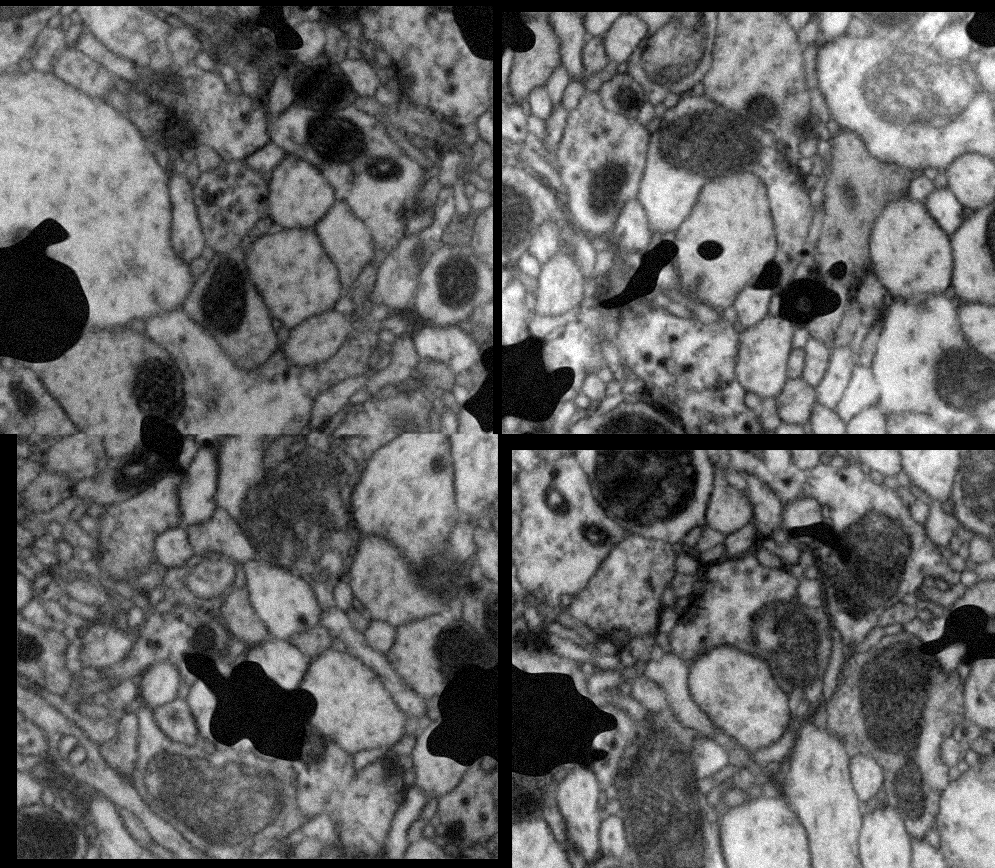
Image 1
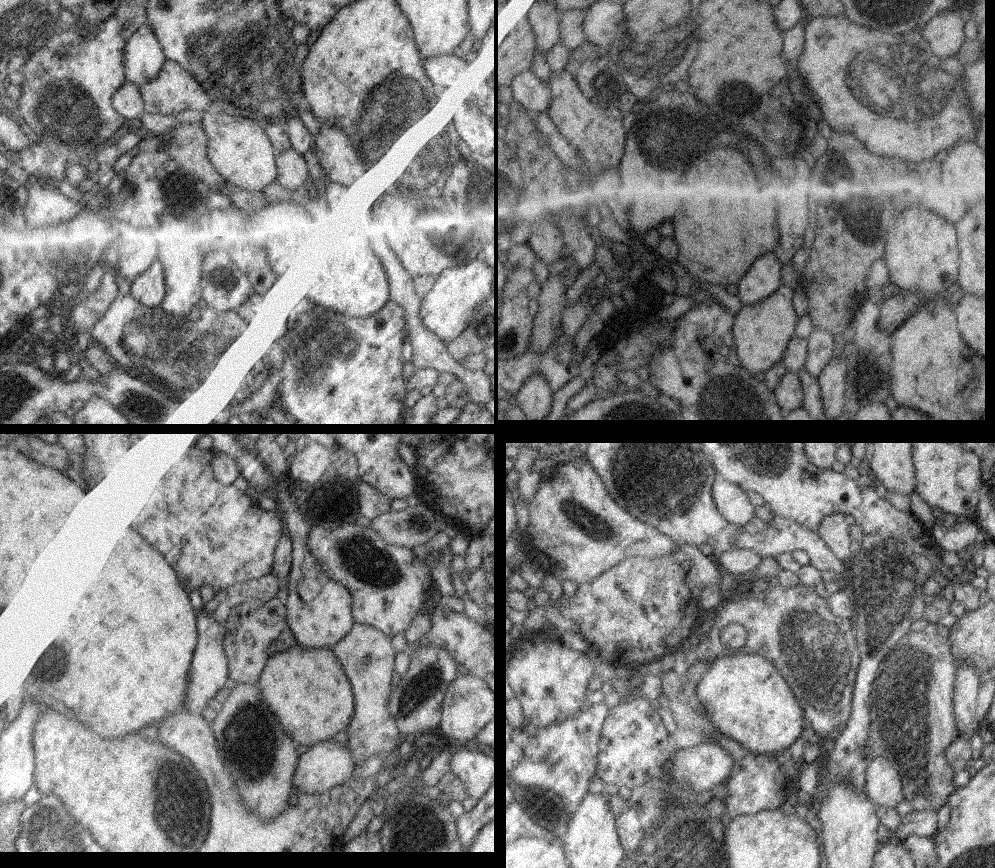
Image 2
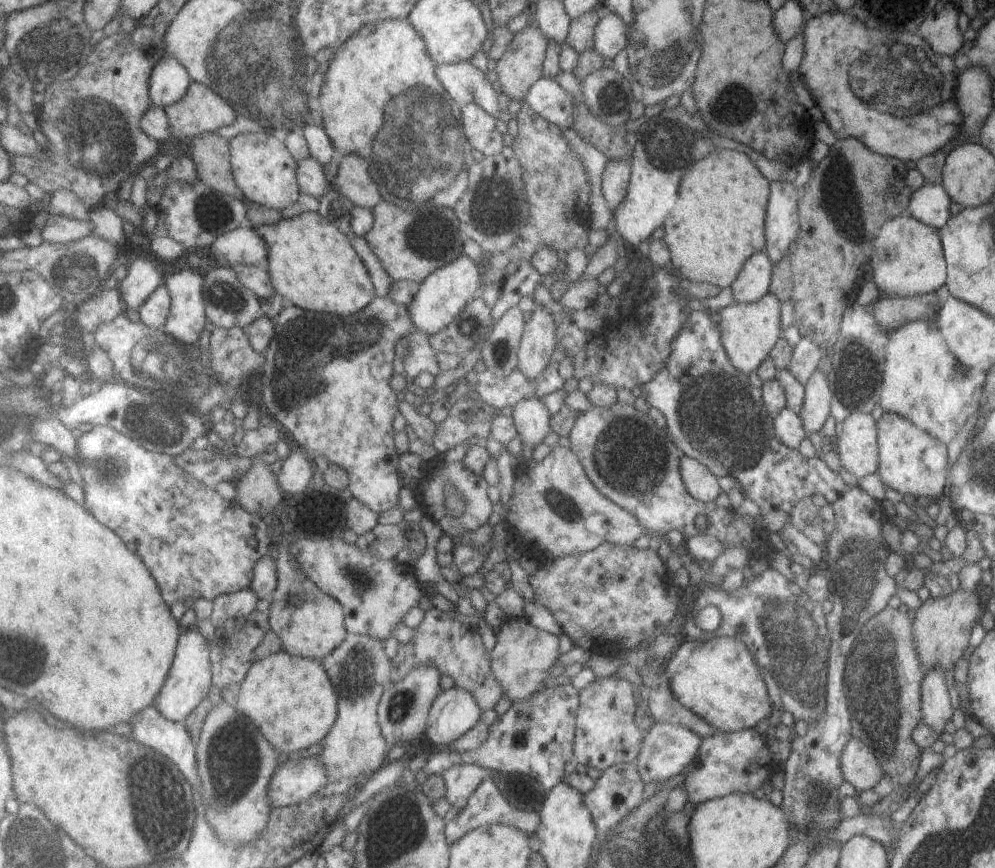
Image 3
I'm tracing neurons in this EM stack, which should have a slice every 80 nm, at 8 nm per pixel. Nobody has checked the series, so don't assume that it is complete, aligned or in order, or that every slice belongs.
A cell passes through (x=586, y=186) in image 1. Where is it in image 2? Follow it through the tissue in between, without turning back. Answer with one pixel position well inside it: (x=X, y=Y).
(x=596, y=132)

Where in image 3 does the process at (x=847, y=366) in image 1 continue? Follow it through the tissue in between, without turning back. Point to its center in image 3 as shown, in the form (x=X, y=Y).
(x=815, y=410)

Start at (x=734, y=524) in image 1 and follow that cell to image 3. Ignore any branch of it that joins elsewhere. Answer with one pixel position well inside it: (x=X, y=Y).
(x=701, y=485)

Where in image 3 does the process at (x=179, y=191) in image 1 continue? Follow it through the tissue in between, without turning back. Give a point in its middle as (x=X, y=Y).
(x=191, y=681)

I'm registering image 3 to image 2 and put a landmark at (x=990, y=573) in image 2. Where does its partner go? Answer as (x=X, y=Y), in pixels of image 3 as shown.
(x=957, y=551)

